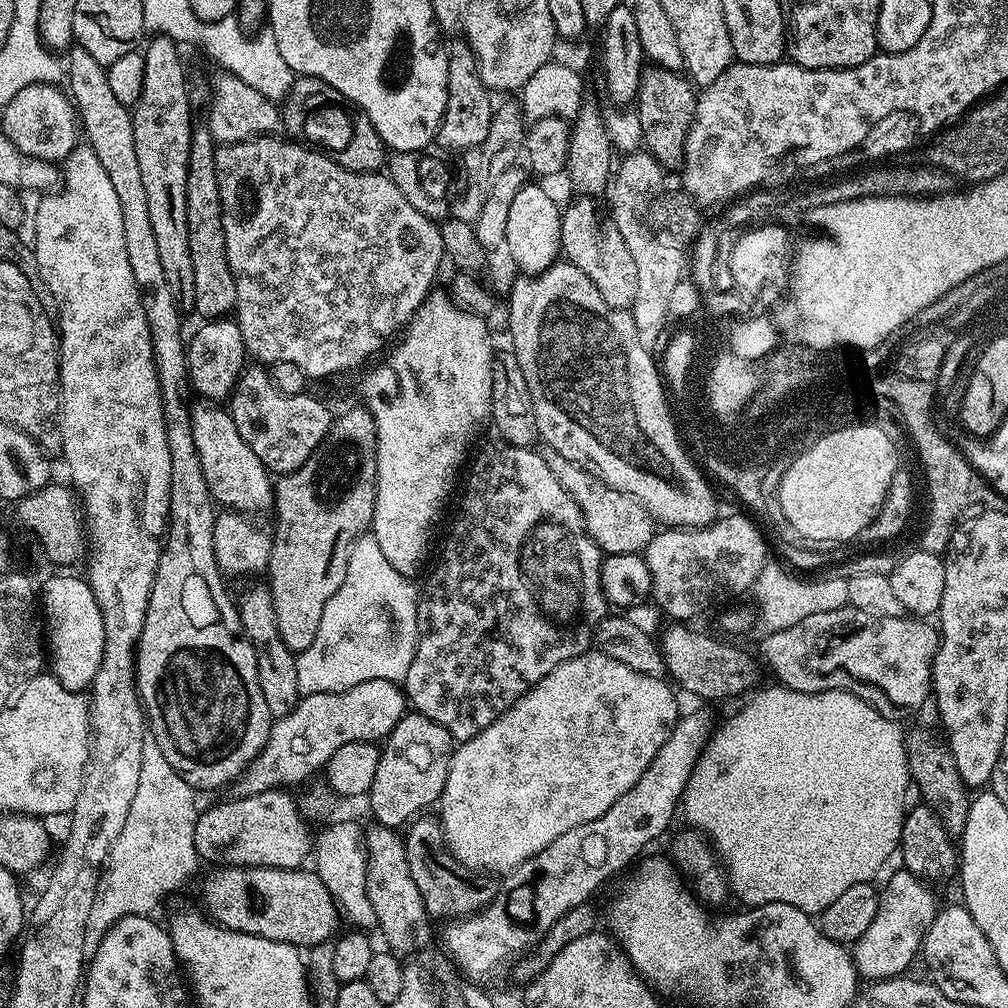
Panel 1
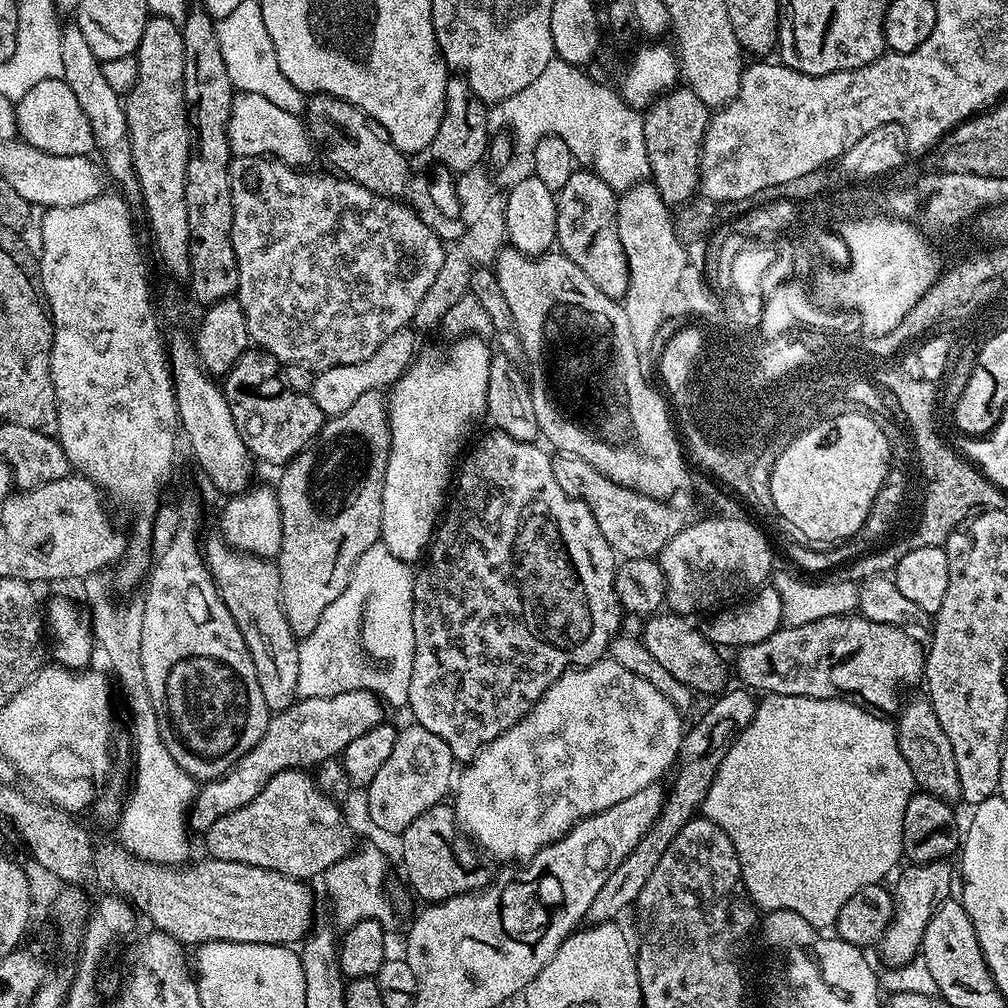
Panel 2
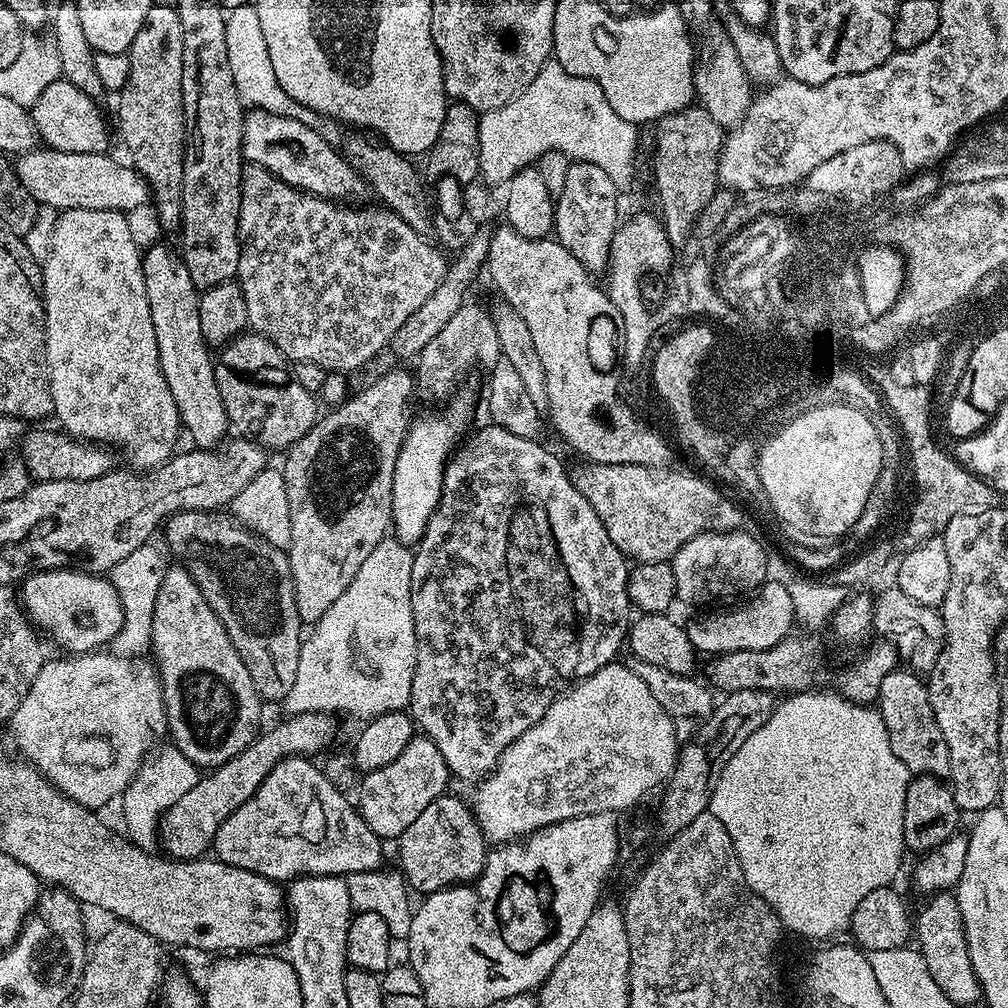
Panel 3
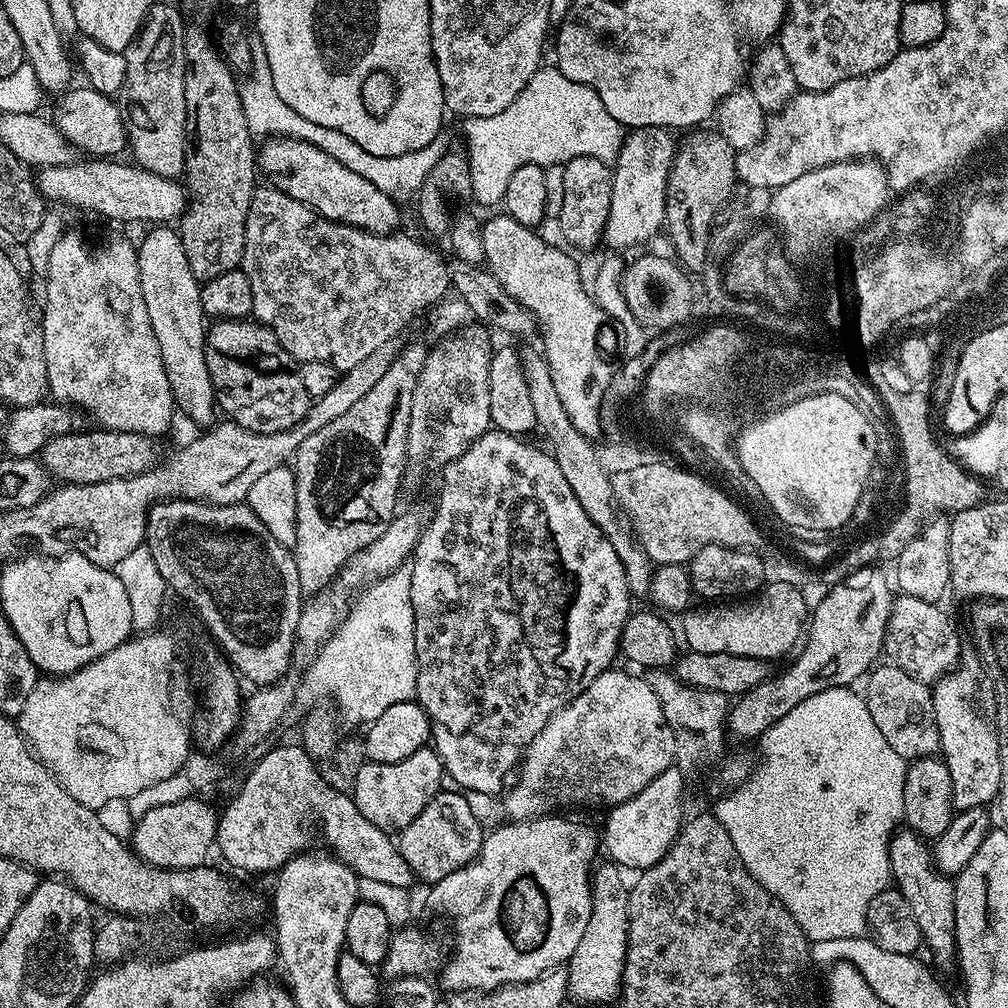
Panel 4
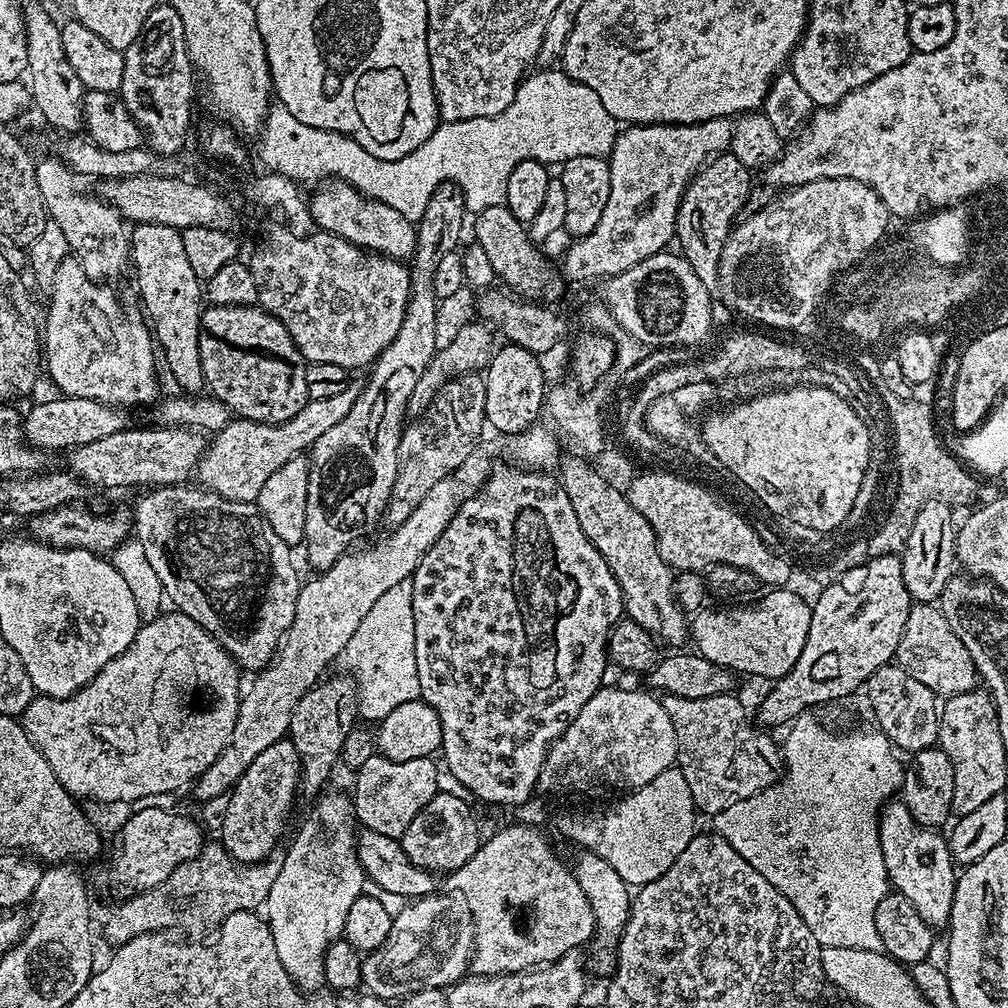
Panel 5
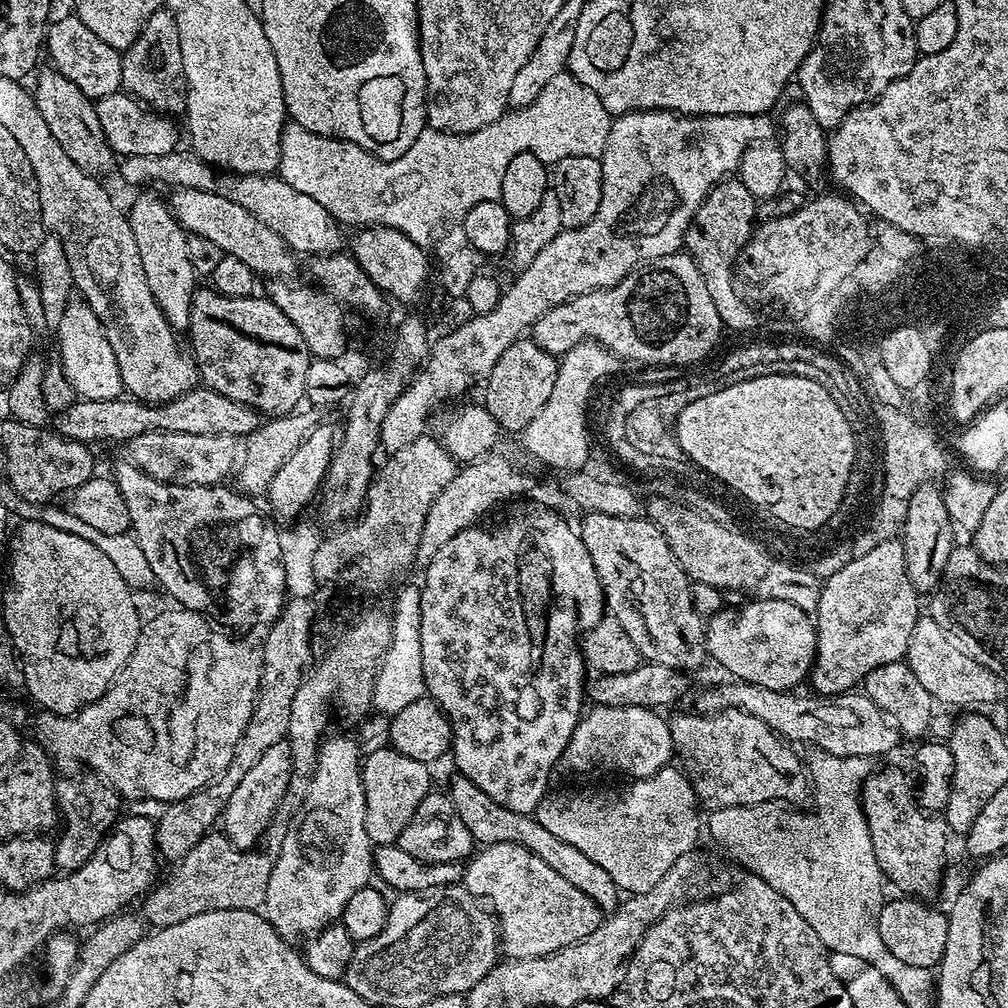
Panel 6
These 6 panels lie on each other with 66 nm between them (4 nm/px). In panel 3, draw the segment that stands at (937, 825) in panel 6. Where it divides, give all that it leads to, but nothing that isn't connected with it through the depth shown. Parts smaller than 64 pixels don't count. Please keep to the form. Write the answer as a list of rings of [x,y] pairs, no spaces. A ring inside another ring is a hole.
[[[951,891],[937,892],[929,895],[924,904],[924,909],[914,916],[914,932],[920,943],[918,949],[922,957],[926,958],[927,969],[935,982],[948,995],[950,1002],[959,1006],[965,1004],[980,1004],[982,993],[980,983],[974,974],[974,966],[968,953],[968,943],[964,937],[964,923],[958,910],[958,902]]]

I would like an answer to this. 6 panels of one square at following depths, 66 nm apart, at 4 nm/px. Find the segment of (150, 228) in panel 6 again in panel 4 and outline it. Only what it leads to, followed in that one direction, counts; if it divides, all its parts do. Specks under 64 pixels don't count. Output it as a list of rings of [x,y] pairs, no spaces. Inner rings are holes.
[[[156,226],[145,232],[148,233],[145,234],[144,241],[139,241],[136,249],[142,282],[142,298],[146,298],[146,314],[150,314],[150,326],[154,326],[154,338],[158,338],[158,350],[162,350],[162,366],[170,382],[172,399],[175,407],[179,411],[181,408],[194,423],[208,426],[217,419],[215,416],[218,416],[218,405],[216,391],[210,382],[210,370],[206,370],[206,350],[204,349],[206,317],[200,297],[202,284],[194,278],[190,270],[190,262],[186,262],[186,250],[182,250],[180,233],[175,227]]]

